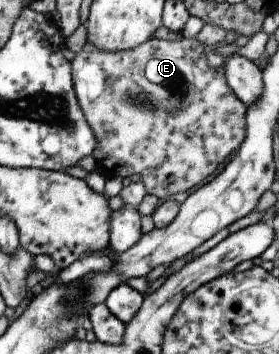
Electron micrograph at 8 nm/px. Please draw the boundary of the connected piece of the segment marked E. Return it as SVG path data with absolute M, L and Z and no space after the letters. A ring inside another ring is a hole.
M151 37L142 44L125 51L85 52L81 50L69 61L69 65L77 107L83 113L85 123L89 124L89 129L91 129L93 137L95 137L95 147L91 151L91 156L105 176L113 172L121 179L130 177L133 174L140 175L140 181L143 183L147 194L153 195L157 199L167 199L167 197L171 197L175 193L189 191L193 185L201 183L209 173L213 173L217 169L219 163L223 163L231 155L231 152L235 153L241 147L241 141L245 137L246 107L229 89L224 76L223 65L215 68L215 70L207 65L203 45L197 41L196 37L182 37L173 41Z

